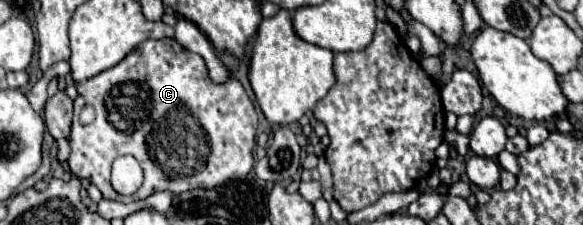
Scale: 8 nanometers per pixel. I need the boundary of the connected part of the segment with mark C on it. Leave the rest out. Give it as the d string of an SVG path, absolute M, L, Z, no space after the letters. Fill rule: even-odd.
M146 39L118 65L102 71L86 83L78 83L76 87L78 97L74 99L74 119L68 135L72 149L68 167L78 179L86 179L96 185L104 199L130 203L136 199L146 199L156 191L184 193L192 189L212 189L232 179L244 179L254 165L252 149L256 143L258 117L244 87L234 77L228 77L224 83L214 83L206 61L200 55L186 51L174 39ZM84 105L92 105L96 111L96 119L88 125L80 125L78 121ZM120 155L136 157L144 171L142 187L130 197L118 195L110 185L110 167Z

